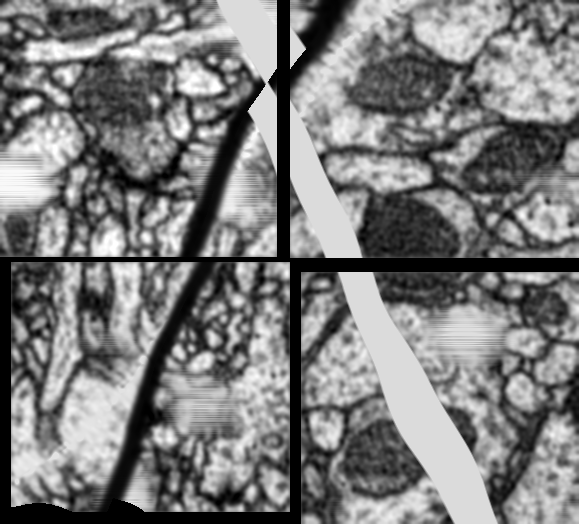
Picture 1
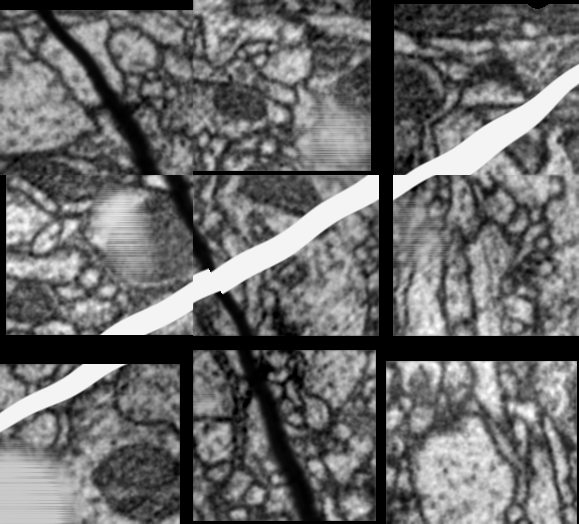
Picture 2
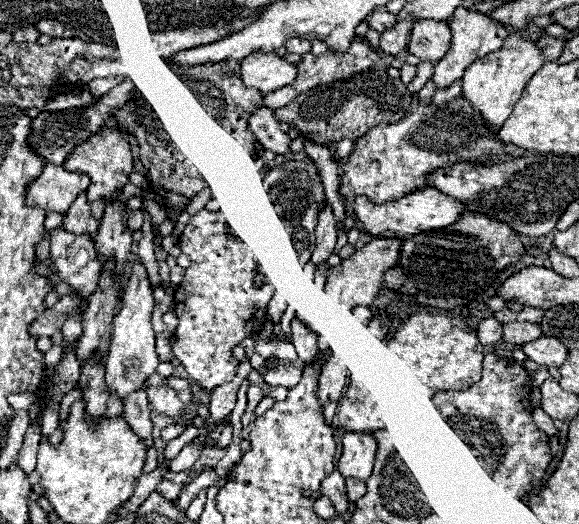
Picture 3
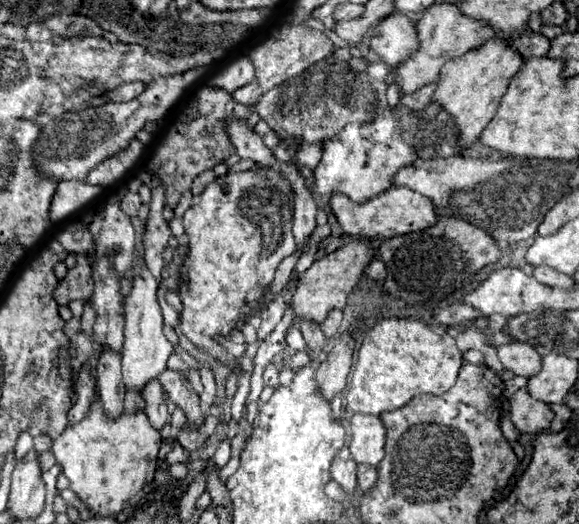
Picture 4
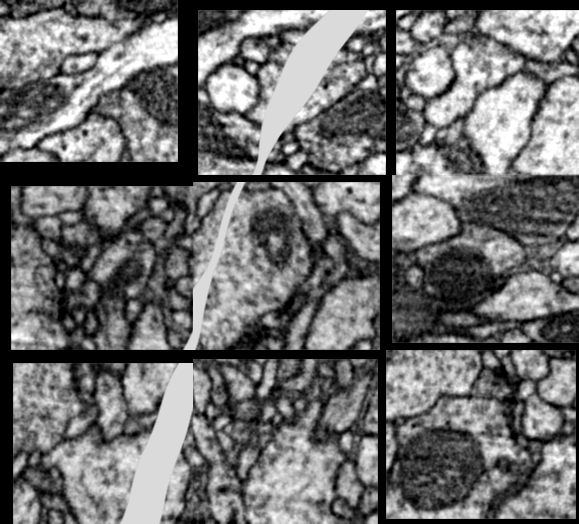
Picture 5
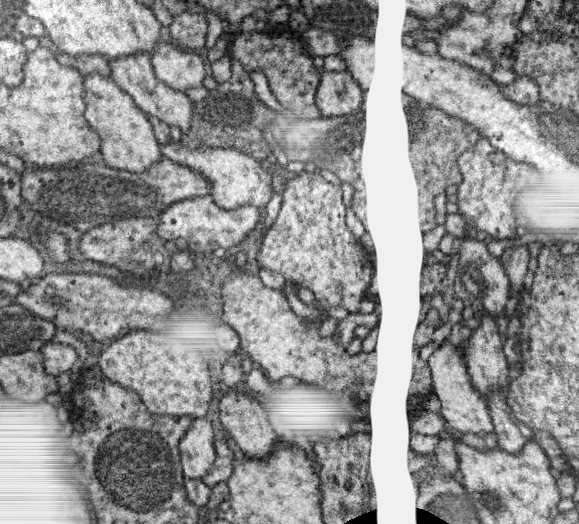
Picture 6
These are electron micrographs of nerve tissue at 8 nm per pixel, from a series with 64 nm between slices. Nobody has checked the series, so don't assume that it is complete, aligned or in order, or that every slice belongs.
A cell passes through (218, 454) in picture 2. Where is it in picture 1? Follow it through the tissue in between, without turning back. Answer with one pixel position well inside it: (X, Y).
(326, 429)

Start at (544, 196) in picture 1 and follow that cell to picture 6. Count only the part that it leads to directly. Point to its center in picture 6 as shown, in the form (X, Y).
(13, 260)

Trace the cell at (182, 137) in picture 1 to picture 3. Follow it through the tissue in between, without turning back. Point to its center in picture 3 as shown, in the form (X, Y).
(266, 125)

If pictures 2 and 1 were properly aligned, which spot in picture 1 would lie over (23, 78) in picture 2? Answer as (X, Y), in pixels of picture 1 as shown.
(522, 46)

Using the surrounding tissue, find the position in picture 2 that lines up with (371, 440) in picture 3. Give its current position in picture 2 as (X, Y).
(199, 426)

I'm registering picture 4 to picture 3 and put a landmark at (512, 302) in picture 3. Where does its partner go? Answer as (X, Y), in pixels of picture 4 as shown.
(490, 307)

